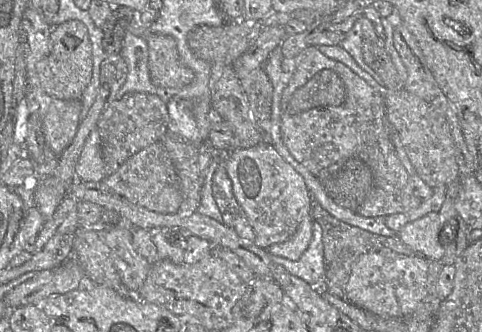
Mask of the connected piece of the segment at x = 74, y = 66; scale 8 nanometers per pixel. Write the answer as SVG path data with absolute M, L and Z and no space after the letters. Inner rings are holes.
M69 20L54 26L50 39L50 53L36 64L41 87L48 95L58 99L79 99L90 82L93 69L88 29L79 20Z

